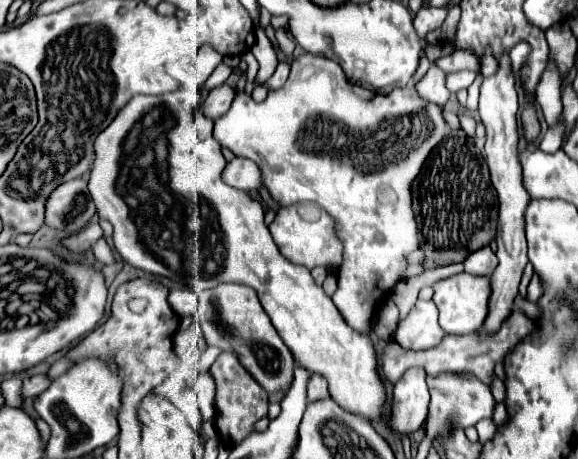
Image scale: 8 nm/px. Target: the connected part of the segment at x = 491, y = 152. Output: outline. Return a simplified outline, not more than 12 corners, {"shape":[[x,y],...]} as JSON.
{"shape":[[510,55],[480,87],[486,161],[498,193],[498,267],[488,319],[514,309],[528,263],[530,195],[518,163],[518,93]]}

